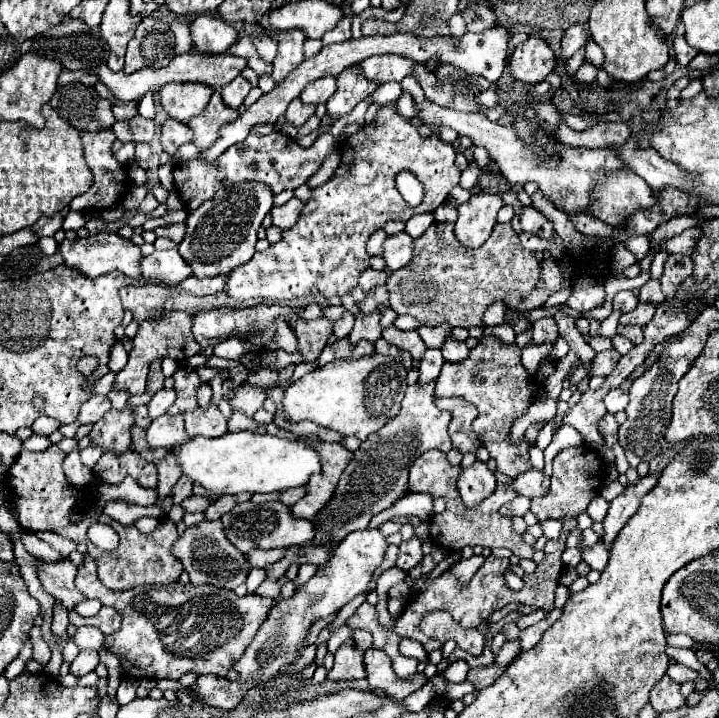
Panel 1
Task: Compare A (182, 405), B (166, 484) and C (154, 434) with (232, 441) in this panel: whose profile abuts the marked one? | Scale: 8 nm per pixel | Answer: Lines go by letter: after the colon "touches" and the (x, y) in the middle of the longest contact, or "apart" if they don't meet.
A: apart
B: touches (177, 462)
C: touches (178, 444)

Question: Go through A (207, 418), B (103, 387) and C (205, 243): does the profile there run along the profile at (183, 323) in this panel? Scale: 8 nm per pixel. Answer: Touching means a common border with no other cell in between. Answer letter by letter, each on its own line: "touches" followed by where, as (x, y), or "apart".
A: apart
B: touches (113, 381)
C: apart

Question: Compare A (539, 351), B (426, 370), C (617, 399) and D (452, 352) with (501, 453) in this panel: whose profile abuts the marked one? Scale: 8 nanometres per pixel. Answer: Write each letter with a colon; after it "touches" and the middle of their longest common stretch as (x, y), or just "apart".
A: touches (524, 366)
B: touches (439, 371)
C: apart
D: touches (459, 362)

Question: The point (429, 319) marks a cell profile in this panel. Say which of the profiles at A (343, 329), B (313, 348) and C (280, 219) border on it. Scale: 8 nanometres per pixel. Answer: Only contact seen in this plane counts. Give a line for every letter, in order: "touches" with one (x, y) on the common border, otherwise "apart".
A: apart
B: apart
C: apart

